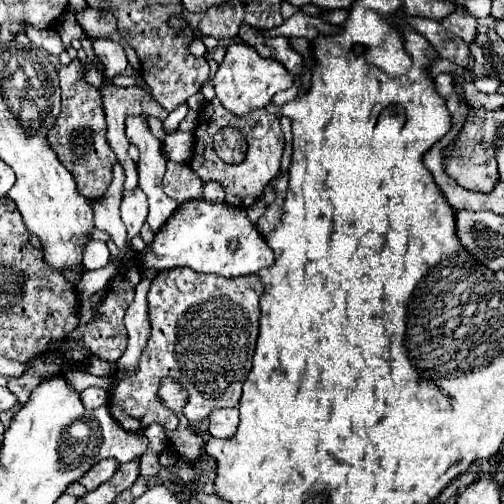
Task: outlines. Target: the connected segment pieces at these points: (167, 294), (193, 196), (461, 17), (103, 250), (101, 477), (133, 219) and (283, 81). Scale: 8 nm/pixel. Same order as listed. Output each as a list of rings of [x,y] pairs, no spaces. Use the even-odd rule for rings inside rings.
[[[192,268],[162,270],[148,292],[152,336],[142,350],[138,368],[134,372],[114,370],[116,382],[108,392],[112,418],[128,432],[144,432],[154,422],[174,430],[178,418],[158,398],[158,384],[166,376],[176,378],[188,390],[184,416],[192,428],[208,418],[212,410],[238,406],[242,384],[252,368],[262,294],[264,286],[258,274],[222,278],[198,274]]]
[[[168,162],[168,170],[164,174],[164,192],[168,198],[172,198],[176,204],[184,204],[188,200],[200,200],[204,182],[196,172],[192,172],[190,164],[180,162]]]
[[[456,8],[456,12],[444,18],[440,24],[454,36],[460,36],[468,46],[476,42],[476,18],[472,18],[472,14],[468,14],[464,8]]]
[[[90,240],[88,246],[84,248],[84,254],[82,254],[82,260],[84,260],[84,268],[86,270],[98,270],[98,268],[104,268],[108,264],[108,246],[100,240]]]
[[[106,458],[100,460],[96,466],[92,466],[80,480],[80,484],[86,490],[96,490],[100,484],[104,484],[104,480],[108,480],[114,472],[118,470],[118,462],[114,458]]]
[[[136,188],[136,192],[124,192],[122,204],[120,204],[120,216],[128,232],[126,246],[130,246],[132,238],[140,234],[140,228],[148,216],[148,200],[144,192],[140,192],[140,188]]]
[[[232,42],[226,48],[226,56],[214,76],[216,98],[222,102],[224,108],[234,112],[236,116],[256,108],[266,108],[276,92],[288,90],[292,84],[294,84],[294,76],[284,68],[284,64],[280,64],[274,58],[258,56],[258,52],[254,52],[254,48],[244,42]]]

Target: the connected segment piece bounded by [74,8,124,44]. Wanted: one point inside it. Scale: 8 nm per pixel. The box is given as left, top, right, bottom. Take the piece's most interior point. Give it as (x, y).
(96, 24)

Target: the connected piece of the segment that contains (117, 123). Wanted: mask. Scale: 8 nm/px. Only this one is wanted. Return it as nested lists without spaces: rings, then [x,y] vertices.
[[[100,64],[100,74],[102,74],[102,104],[104,104],[104,112],[106,112],[106,122],[108,122],[108,144],[112,146],[116,158],[118,158],[118,164],[124,168],[124,190],[134,190],[138,186],[138,168],[136,168],[136,162],[128,156],[128,138],[124,134],[124,120],[126,116],[130,114],[138,114],[138,112],[156,112],[156,118],[158,120],[166,120],[168,116],[168,110],[164,110],[146,90],[142,90],[140,86],[130,86],[130,88],[118,88],[114,82],[110,82],[106,76],[104,76],[104,68]]]

